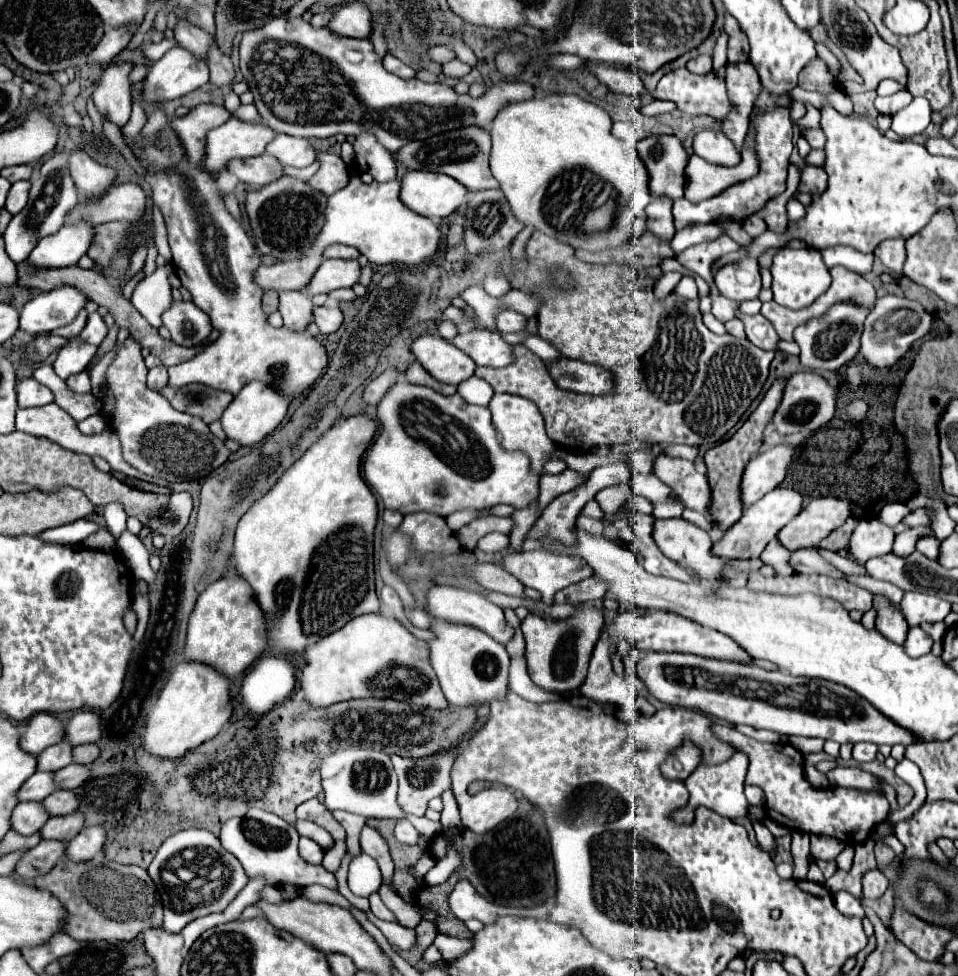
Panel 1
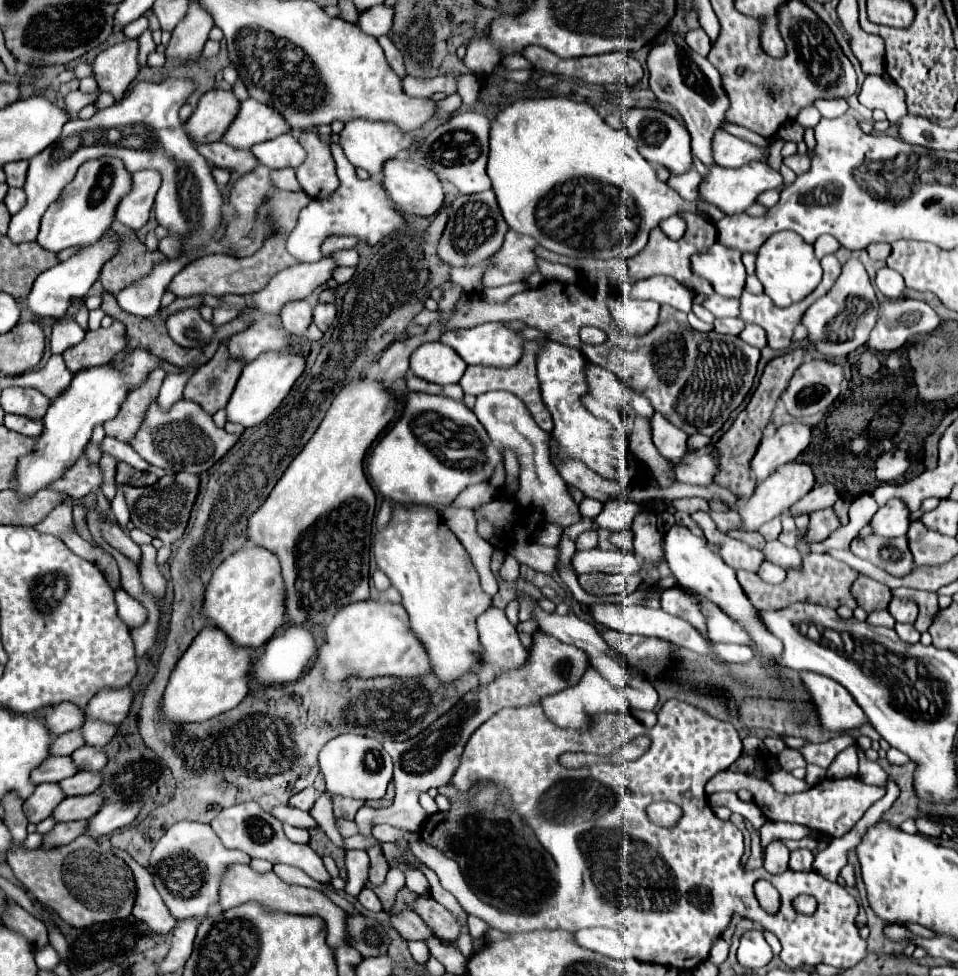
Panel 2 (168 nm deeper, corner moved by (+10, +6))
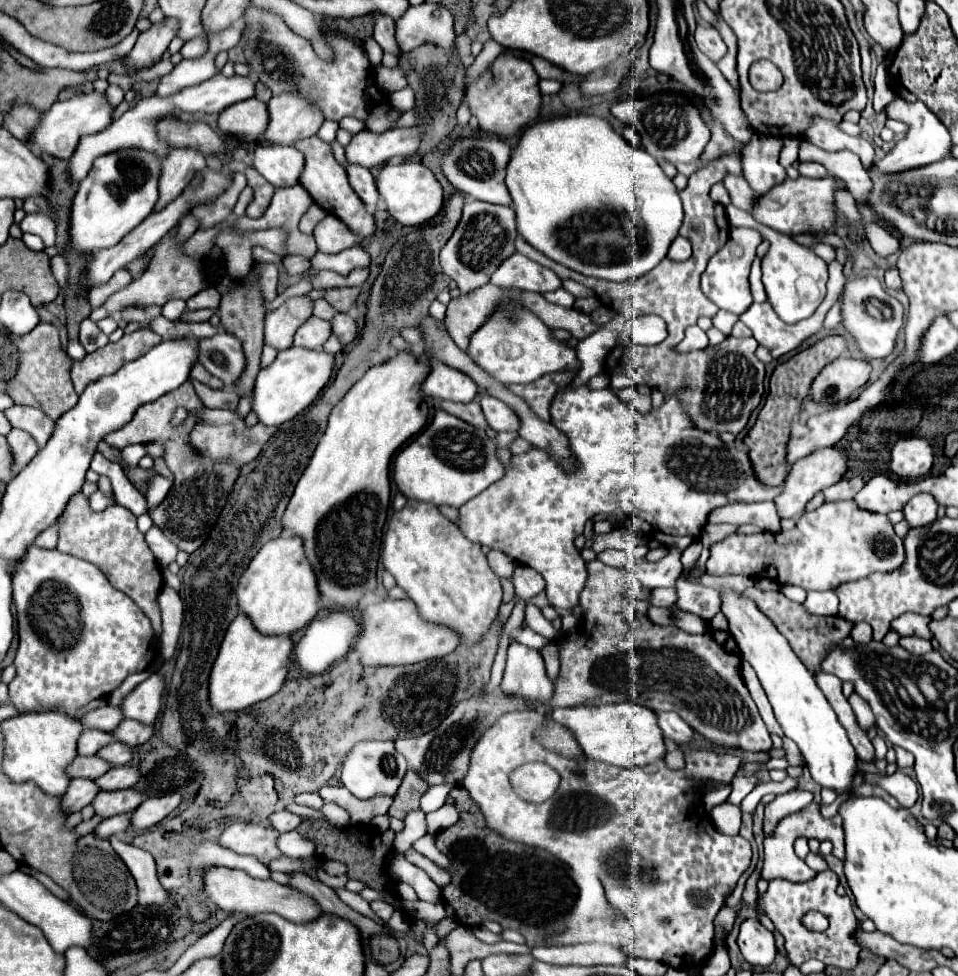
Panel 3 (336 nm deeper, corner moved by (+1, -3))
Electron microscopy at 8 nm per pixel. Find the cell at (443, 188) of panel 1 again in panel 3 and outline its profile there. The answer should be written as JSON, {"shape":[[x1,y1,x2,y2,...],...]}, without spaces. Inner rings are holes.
{"shape":[[417,161,383,165,383,169,379,171,375,183,377,183,379,195,387,203,387,211,401,225,407,225,407,227,421,225,421,223,429,221,431,217,435,217,441,211,443,189,441,189,439,181,433,177,433,173,425,165,421,165]]}

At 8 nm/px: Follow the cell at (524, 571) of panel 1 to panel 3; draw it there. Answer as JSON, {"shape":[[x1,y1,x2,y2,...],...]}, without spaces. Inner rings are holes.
{"shape":[[671,547,663,559,659,559,655,563,647,561,647,559,629,561,627,567,623,567,623,571,629,571,637,581,641,581,649,589,675,587,675,581,683,571,683,565,679,559,681,559,681,551]]}

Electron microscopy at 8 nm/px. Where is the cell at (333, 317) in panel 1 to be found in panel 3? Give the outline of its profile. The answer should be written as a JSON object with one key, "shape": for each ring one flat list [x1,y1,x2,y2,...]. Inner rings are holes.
{"shape":[[337,313,331,323,333,323,333,335,339,337,339,341,341,341,343,345,353,343,353,339,357,337,357,323,355,323,349,315]]}

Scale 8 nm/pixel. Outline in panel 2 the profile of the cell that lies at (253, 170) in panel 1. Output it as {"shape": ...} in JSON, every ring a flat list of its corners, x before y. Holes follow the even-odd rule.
{"shape":[[212,142,210,146,196,146,196,148,216,168,248,174,258,166,258,160,250,150,236,150,232,146,226,146,224,142]]}

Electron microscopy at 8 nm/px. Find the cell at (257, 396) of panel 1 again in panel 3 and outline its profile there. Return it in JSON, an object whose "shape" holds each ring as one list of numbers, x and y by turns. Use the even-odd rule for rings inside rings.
{"shape":[[289,347,281,351,277,359,269,367,261,369,257,375,257,383,253,389,253,411,259,415,259,421,263,425,281,425,285,421,291,421,317,399,319,391,331,379,333,367,335,357,325,351,313,351,303,347]]}

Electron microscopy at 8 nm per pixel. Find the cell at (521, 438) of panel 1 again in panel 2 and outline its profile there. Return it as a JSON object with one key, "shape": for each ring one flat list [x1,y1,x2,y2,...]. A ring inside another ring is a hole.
{"shape":[[486,392,476,398,474,414,486,428,488,436,498,448,506,448,516,454,520,464,520,486,516,492,516,500,520,506,534,508,540,514,546,516,548,522,560,524,560,520,566,524,566,528,574,522,578,522,582,516,578,512,576,502,568,494,566,482,558,474,556,466,550,464,550,434,544,432,540,426,536,426,534,418,526,410,526,404,510,394,510,392]]}

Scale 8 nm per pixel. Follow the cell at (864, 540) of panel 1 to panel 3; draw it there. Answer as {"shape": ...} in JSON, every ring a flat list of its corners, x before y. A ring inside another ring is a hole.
{"shape":[[917,493,903,511,905,511,905,519,909,521,911,527,921,527,921,525,929,525,937,519,937,509,939,509,939,505,933,495]]}

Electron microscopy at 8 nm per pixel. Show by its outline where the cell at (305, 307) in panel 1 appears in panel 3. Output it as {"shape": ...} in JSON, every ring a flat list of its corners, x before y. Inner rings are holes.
{"shape":[[311,317,295,333,295,345,305,347,305,349,321,349,325,345,325,341,331,337,331,333,333,333,331,331,331,321]]}

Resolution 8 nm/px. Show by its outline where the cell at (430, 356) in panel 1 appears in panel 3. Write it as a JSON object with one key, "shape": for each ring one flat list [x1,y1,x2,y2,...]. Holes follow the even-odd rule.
{"shape":[[433,363,431,373,423,383,423,393,433,399,471,403,477,399,479,387,475,385,475,381,467,379,467,375,461,375,461,371,455,371,445,363]]}

